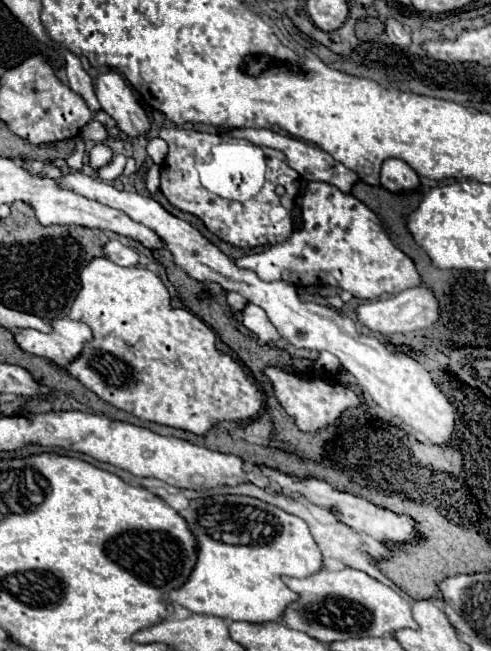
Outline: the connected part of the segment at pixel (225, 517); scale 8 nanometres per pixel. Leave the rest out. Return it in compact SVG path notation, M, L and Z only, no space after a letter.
M207 496L199 500L191 500L189 508L179 512L199 542L199 558L191 572L187 584L179 590L169 592L169 600L181 604L197 614L211 614L219 618L229 618L233 622L277 622L283 618L287 604L295 602L299 596L283 584L283 576L307 578L319 570L323 570L321 550L311 536L307 524L287 514L271 504L265 504L257 498L249 496Z

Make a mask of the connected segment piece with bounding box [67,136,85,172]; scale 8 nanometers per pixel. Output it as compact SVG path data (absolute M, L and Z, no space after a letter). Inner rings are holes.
M77 136L75 138L75 142L77 142L77 148L75 148L75 152L67 158L67 164L69 164L69 168L71 170L75 170L75 172L79 172L79 170L83 170L83 140Z

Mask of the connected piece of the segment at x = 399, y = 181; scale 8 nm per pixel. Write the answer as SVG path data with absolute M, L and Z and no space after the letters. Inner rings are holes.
M389 158L383 162L381 184L395 194L401 194L403 190L415 192L421 188L417 172L409 164L405 164L403 160L397 160L397 158Z

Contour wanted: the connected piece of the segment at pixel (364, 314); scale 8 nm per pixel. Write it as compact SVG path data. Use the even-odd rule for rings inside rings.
M415 286L415 288L407 288L399 294L395 294L391 298L359 304L357 318L369 330L381 332L381 334L425 330L425 328L431 328L431 324L435 324L435 320L439 320L439 300L435 300L435 296L431 296L431 292L427 292L427 288Z

